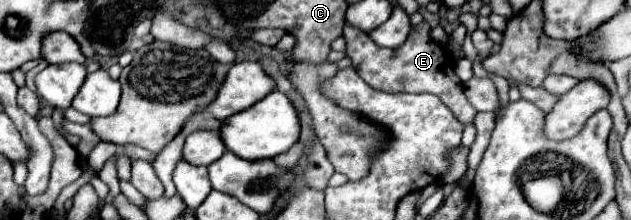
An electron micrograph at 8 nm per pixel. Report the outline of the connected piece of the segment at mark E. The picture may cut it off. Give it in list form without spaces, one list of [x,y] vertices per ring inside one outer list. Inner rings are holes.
[[[420,22],[418,26],[412,26],[412,32],[408,34],[406,42],[398,50],[380,48],[370,40],[368,34],[362,34],[356,26],[346,24],[344,26],[346,36],[346,56],[352,58],[352,66],[358,70],[362,80],[370,84],[376,90],[382,92],[422,92],[422,90],[410,90],[410,88],[424,88],[424,92],[436,94],[462,122],[468,124],[474,120],[476,110],[464,96],[464,84],[454,72],[454,58],[446,58],[446,48],[432,40],[428,22]]]

